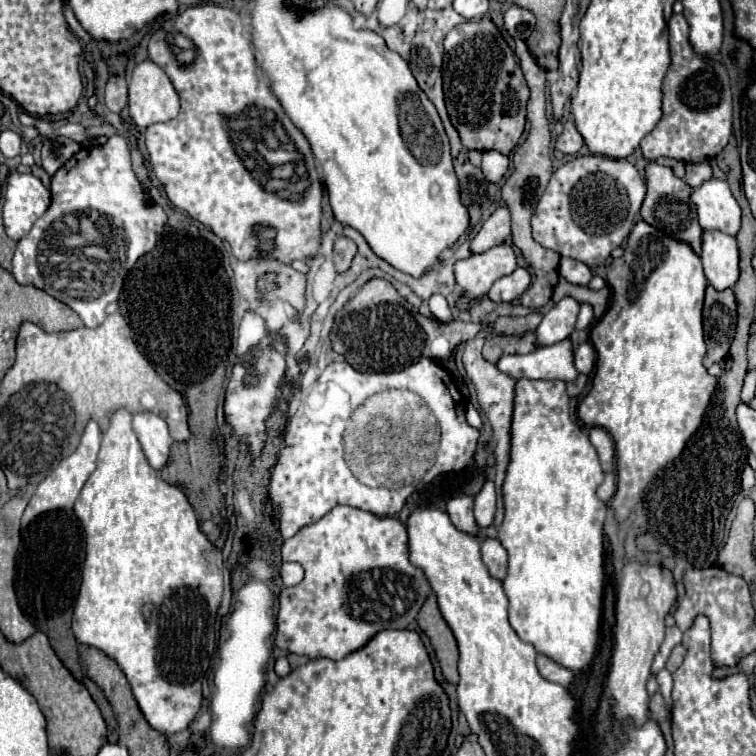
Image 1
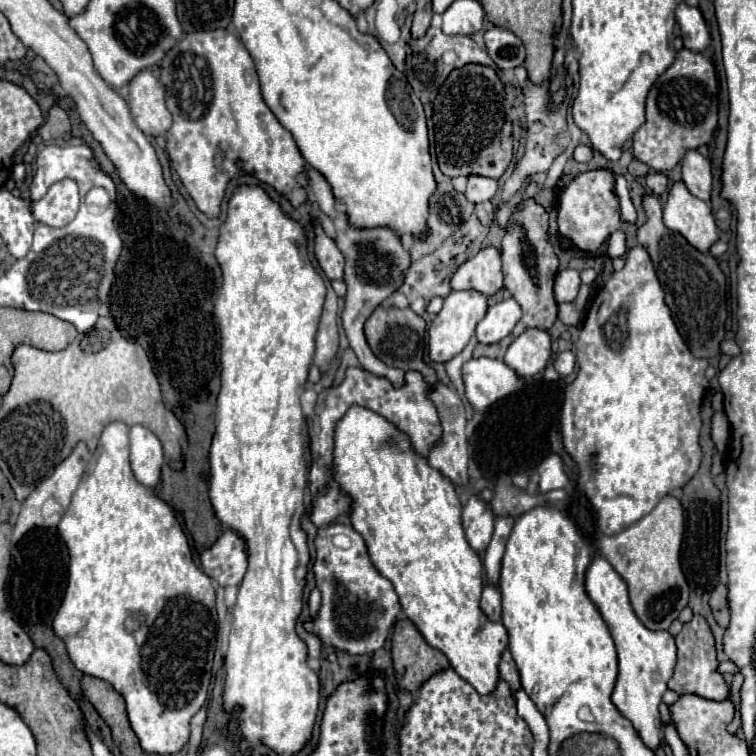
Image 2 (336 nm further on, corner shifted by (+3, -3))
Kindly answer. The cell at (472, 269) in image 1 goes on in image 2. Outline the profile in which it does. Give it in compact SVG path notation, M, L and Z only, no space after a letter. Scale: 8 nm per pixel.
M453 290L445 298L441 312L435 316L435 320L429 326L429 354L431 354L431 358L437 362L447 362L455 354L459 354L467 346L471 336L475 334L475 328L477 328L479 320L487 314L487 308L489 308L489 304L487 304L485 294L481 294L477 290Z

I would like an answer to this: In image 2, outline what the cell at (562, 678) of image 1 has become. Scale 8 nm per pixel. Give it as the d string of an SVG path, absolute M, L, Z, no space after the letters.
M509 650L503 652L503 658L501 658L501 676L503 680L511 686L511 690L521 690L521 676L519 676L519 670L517 670L517 664L513 662L513 656L509 654Z

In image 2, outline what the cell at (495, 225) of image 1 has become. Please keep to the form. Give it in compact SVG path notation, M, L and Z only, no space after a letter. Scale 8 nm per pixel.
M485 246L473 258L463 262L453 278L453 290L479 290L485 296L493 296L503 286L501 274L501 252L493 246Z

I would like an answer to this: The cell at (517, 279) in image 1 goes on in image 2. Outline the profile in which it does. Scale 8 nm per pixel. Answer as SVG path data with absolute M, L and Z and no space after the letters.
M515 298L501 300L487 310L485 318L477 324L475 336L481 344L495 344L513 330L519 318L521 318L521 306L517 306L517 300Z

